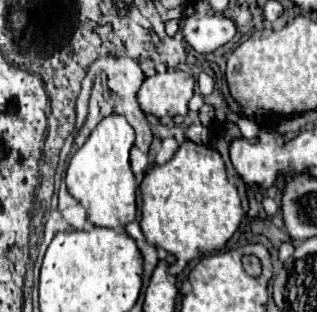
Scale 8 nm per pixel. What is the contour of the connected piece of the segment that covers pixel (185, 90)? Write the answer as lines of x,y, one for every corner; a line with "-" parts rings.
166,71
146,78
138,90
138,104
144,114
162,116
186,116
188,100
194,94
196,78
192,74
181,71

